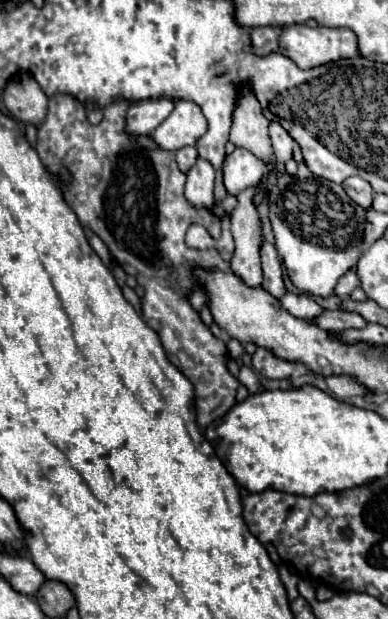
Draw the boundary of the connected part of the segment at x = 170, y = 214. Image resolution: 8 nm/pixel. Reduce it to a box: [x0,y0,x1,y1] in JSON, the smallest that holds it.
[36,95,238,429]

